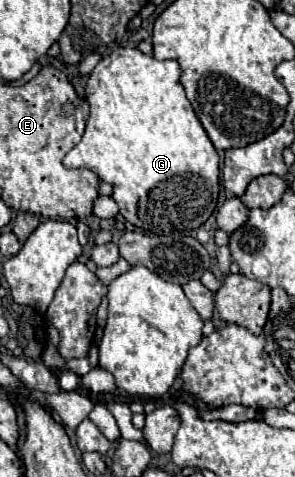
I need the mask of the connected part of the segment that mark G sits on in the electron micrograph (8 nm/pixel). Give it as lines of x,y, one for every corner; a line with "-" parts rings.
135,46
119,47
116,48
107,57
103,57
97,67
93,69
87,85
85,85
85,99
89,103
89,119
87,119
87,129
83,133
83,139
65,155
63,159
63,165
69,167
69,169
79,169
79,167
85,167
85,169
91,169
93,173
99,175
101,181
109,183
113,187
113,201
119,205
119,213
125,217
125,221
129,221
131,225
143,229
143,231
149,231
149,233
155,233
155,235
161,235
161,233
169,233
169,231
189,231
189,229
197,229
201,227
215,211
217,207
217,195
219,195
219,155
211,139
205,135
205,129
201,127
201,121
197,119
191,103
187,101
185,97
185,89
179,81
179,63
177,61
159,61
151,55
145,55
141,53

